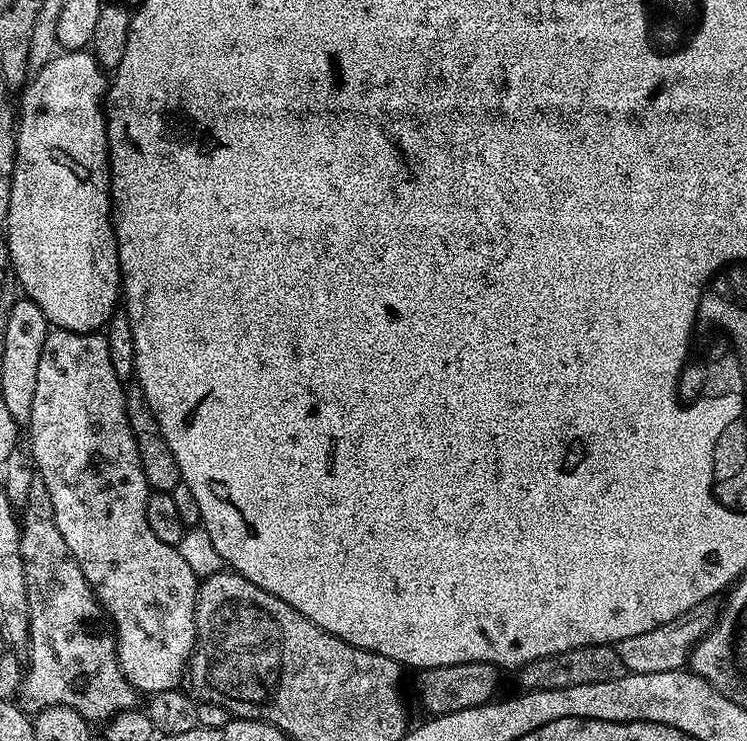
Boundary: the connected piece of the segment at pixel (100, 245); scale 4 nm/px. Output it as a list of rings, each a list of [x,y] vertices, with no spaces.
[[[61,51],[50,62],[46,62],[46,66],[39,68],[29,79],[22,92],[24,97],[20,100],[18,123],[14,128],[16,133],[16,161],[12,171],[8,213],[2,222],[2,228],[4,228],[2,236],[8,242],[10,262],[16,271],[16,283],[22,289],[23,295],[36,303],[38,310],[42,310],[42,314],[52,328],[65,328],[71,332],[100,332],[107,325],[112,313],[117,311],[122,300],[118,246],[116,245],[116,235],[112,229],[112,173],[108,163],[108,130],[106,127],[106,112],[102,107],[102,97],[105,92],[105,69],[101,68],[100,63],[96,61],[91,51]]]

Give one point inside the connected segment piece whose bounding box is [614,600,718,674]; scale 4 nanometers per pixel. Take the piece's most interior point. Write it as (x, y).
(668, 648)

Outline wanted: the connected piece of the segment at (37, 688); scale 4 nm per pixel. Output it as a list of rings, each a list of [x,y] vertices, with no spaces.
[[[35,478],[30,483],[30,494],[22,509],[20,526],[22,562],[26,570],[26,594],[30,602],[30,634],[26,649],[27,668],[24,683],[20,686],[18,703],[25,712],[35,714],[50,706],[70,706],[78,710],[89,722],[107,722],[120,712],[137,707],[138,691],[124,676],[116,657],[116,637],[106,613],[97,600],[94,589],[86,582],[76,559],[70,554],[54,518],[54,506],[50,506],[50,494],[46,482]]]

